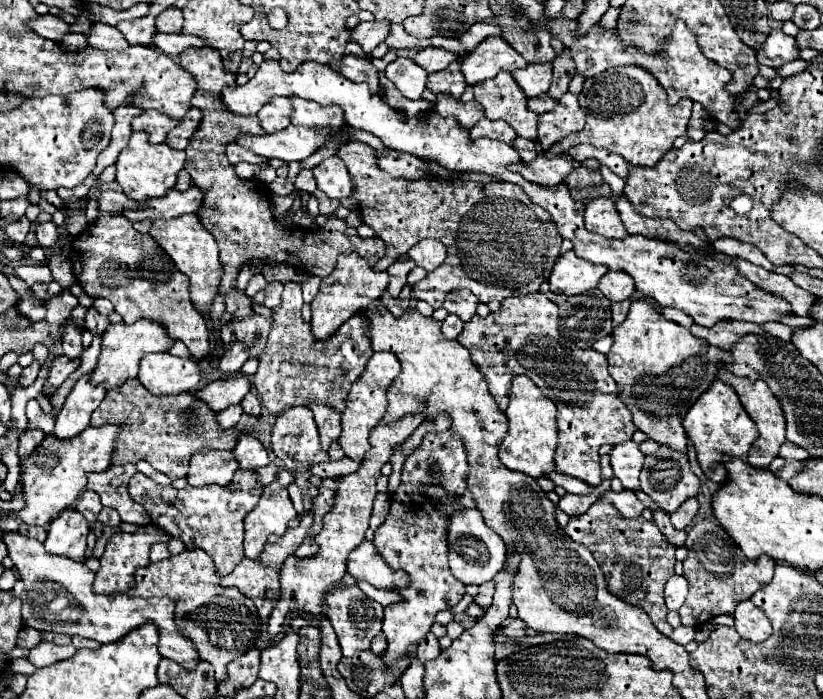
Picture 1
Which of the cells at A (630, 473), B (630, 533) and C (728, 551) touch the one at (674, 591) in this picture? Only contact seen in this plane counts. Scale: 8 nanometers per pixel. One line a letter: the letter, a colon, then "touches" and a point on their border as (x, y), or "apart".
A: apart
B: touches (663, 593)
C: touches (687, 591)

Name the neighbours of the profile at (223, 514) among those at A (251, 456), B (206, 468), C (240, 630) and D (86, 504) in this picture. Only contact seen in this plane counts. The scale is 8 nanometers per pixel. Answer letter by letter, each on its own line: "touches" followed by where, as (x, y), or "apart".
A: touches (247, 469)
B: touches (215, 483)
C: touches (209, 555)
D: apart

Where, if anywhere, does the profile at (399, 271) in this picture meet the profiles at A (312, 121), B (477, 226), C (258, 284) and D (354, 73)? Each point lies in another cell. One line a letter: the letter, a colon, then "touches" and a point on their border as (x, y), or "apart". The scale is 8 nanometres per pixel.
A: apart
B: touches (395, 260)
C: apart
D: apart

